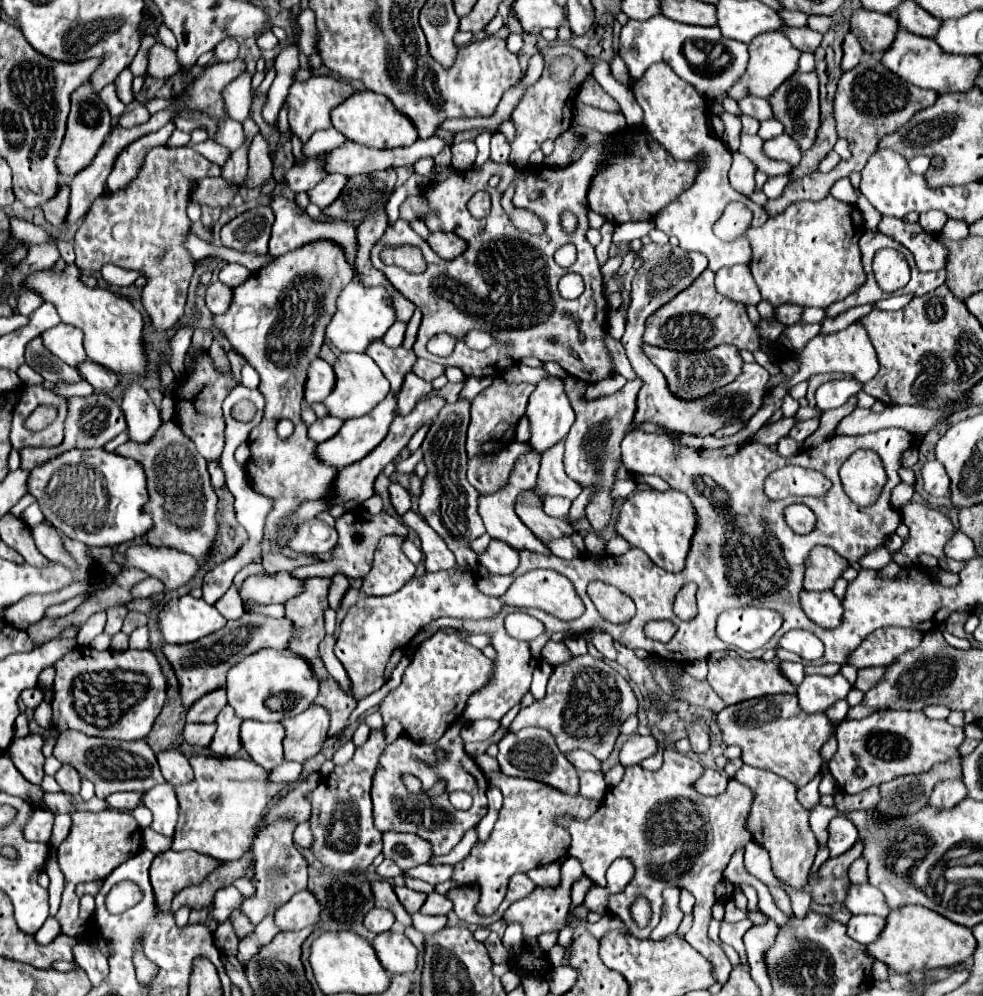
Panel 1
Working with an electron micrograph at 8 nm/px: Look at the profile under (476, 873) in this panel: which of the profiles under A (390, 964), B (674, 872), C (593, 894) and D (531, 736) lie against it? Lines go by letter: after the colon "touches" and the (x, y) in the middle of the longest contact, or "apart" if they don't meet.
A: apart
B: touches (568, 830)
C: apart
D: touches (539, 781)

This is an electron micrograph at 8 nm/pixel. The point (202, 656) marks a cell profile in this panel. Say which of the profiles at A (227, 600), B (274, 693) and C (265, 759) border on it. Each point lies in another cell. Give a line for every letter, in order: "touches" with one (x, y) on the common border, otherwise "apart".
A: touches (236, 618)
B: touches (249, 655)
C: apart

